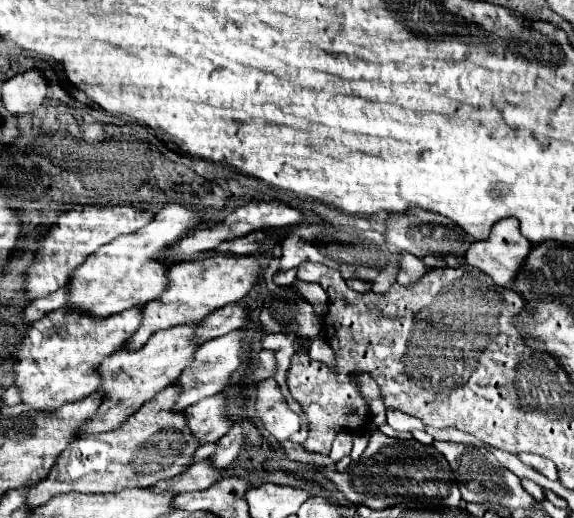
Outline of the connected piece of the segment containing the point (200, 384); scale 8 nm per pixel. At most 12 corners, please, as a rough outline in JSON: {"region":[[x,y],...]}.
{"region":[[237,329],[197,347],[175,383],[183,411],[229,385],[239,369]]}

